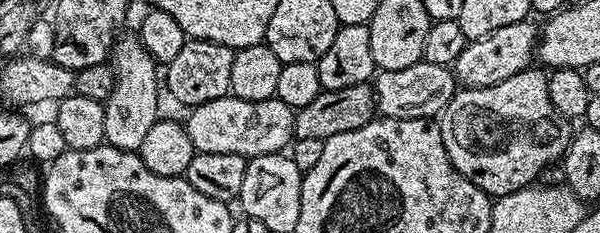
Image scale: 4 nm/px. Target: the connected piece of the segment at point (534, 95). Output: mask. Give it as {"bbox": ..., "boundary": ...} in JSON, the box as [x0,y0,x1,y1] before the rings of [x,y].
{"bbox":[438,70,574,197],"boundary":[[[542,70],[519,71],[498,85],[457,90],[438,119],[450,161],[490,197],[535,184],[552,162],[568,150],[574,131],[550,105],[548,77]]]}

